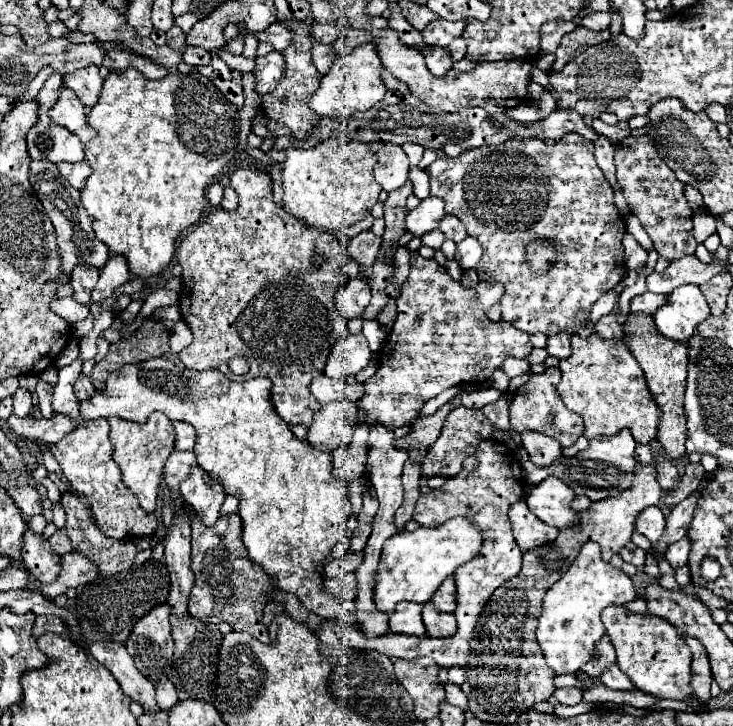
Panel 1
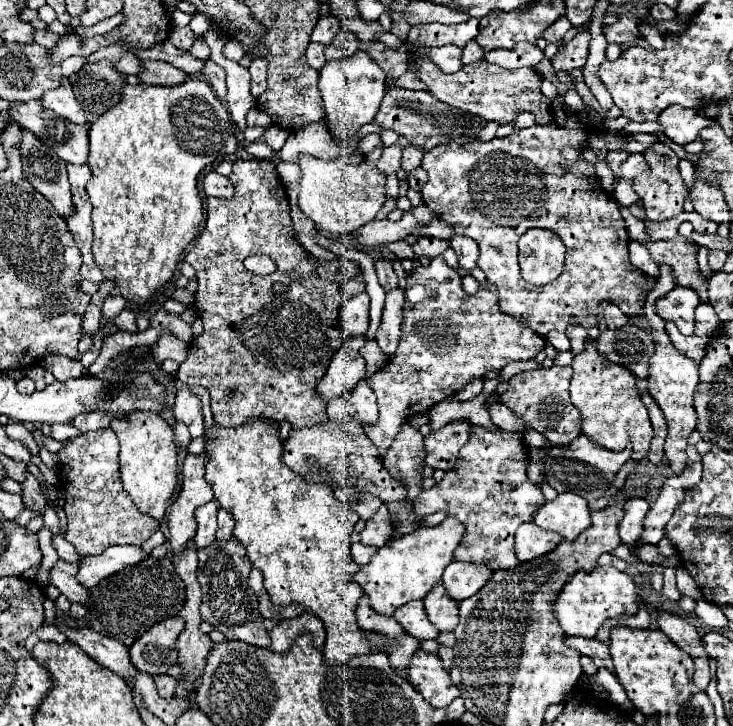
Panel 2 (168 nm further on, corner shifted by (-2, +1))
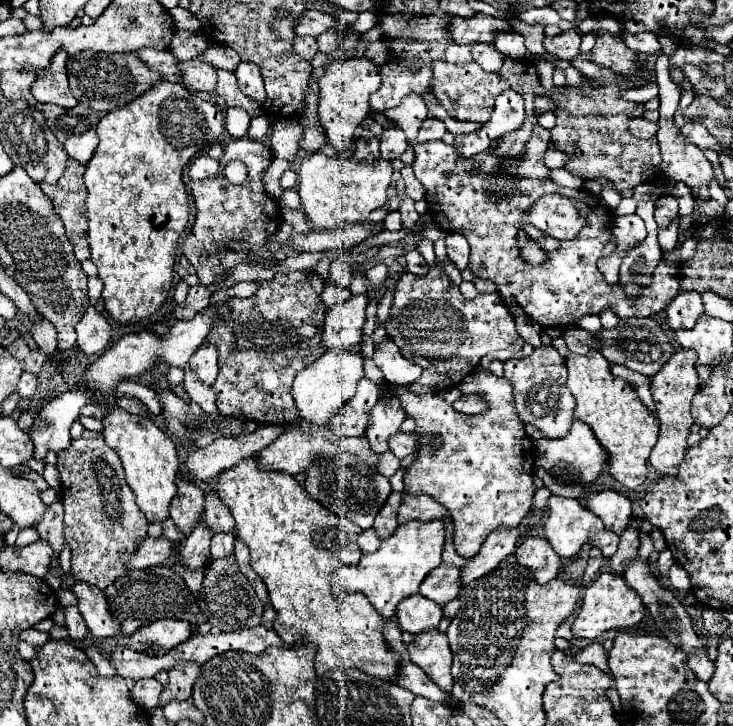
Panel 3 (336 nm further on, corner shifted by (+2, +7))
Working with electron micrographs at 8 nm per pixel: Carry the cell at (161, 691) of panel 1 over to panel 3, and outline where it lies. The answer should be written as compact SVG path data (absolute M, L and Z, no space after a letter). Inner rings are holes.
M142 678L142 680L134 682L134 688L130 690L130 698L138 706L152 710L158 706L158 696L160 696L162 688L164 686L156 678Z

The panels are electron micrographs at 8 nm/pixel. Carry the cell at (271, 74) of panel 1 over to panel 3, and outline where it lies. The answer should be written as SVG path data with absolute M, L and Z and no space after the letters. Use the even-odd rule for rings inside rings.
M242 62L242 64L236 68L234 74L236 74L236 78L238 78L240 90L242 90L248 98L252 98L252 100L264 104L266 90L264 90L264 82L262 82L262 76L260 76L260 68L258 68L256 64L252 64L252 62Z

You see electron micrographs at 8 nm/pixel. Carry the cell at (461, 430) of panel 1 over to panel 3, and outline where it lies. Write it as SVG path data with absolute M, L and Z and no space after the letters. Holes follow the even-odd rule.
M392 434L392 438L388 438L388 446L390 446L390 452L396 454L396 458L406 458L408 454L414 452L414 446L416 442L420 442L420 436L418 434Z

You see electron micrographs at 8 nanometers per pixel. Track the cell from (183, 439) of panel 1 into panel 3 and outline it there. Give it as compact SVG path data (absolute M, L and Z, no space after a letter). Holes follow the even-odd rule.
M202 344L190 358L190 368L204 384L214 384L218 376L218 350L212 344Z

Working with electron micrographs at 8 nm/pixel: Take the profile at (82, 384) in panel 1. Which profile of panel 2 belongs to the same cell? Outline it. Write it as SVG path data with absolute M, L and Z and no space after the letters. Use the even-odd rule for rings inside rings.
M48 356L44 360L44 368L48 372L52 372L54 378L60 380L60 382L64 382L68 378L80 378L80 376L84 376L84 366L78 360L74 362L74 360L64 358L64 356Z

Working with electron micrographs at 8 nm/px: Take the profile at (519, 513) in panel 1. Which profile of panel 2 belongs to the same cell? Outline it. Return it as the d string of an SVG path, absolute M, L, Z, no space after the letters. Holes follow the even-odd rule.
M534 522L520 524L520 528L516 530L516 556L520 562L530 562L554 550L558 542L560 542L560 536L556 536L556 532L538 528Z

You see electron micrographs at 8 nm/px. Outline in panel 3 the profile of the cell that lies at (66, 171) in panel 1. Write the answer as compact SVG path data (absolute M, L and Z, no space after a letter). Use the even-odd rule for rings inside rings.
M68 160L66 170L62 178L56 184L40 184L42 192L52 200L52 206L56 214L62 218L66 226L66 236L74 246L74 254L78 262L84 262L90 258L90 250L86 244L86 232L88 232L88 220L86 220L86 184L84 184L84 170L86 166Z

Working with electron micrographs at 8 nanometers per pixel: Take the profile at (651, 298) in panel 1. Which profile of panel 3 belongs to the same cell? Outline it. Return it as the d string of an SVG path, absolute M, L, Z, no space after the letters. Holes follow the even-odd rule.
M698 292L678 294L666 308L666 322L672 330L690 330L702 318L704 304Z

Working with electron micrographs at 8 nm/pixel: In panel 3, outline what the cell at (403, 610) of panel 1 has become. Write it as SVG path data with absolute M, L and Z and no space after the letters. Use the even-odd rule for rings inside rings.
M414 594L412 598L406 598L404 602L400 602L396 618L402 630L410 634L420 634L428 628L436 628L442 614L444 612L440 606L436 606L436 602L420 594Z

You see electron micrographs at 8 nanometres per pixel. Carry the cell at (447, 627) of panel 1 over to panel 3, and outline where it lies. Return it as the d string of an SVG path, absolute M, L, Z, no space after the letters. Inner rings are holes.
M442 562L420 584L420 594L434 600L440 606L454 600L458 592L460 592L460 570L448 562Z

